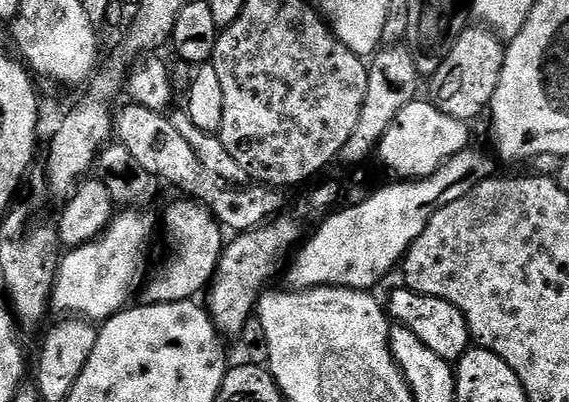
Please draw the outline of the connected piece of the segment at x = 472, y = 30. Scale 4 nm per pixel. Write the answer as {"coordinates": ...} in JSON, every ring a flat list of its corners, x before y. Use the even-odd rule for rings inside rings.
{"coordinates":[[468,26,459,35,449,58,441,62,441,70,430,77,431,93,429,99,449,118,472,122,479,115,486,113,491,106,491,99,497,90,497,82,503,69,505,44,496,33,486,26]]}

